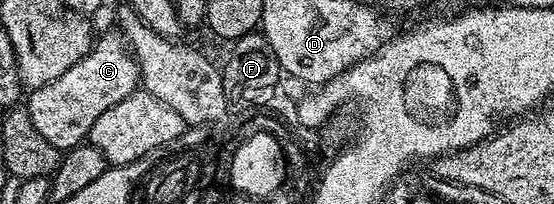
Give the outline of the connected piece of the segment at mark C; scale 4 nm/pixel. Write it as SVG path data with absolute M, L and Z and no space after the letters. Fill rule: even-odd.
M112 29L112 31L105 32L100 39L98 36L92 42L91 52L81 61L77 61L77 65L65 69L65 73L61 73L61 77L57 77L57 81L49 81L49 85L34 88L28 94L31 96L28 97L27 103L25 99L25 109L33 121L33 129L37 129L37 133L41 133L41 137L45 137L45 141L49 141L49 145L53 145L60 153L66 153L69 148L78 147L90 136L93 121L97 121L97 117L101 117L101 113L105 113L105 109L113 109L113 105L117 105L117 101L125 101L125 97L132 95L139 86L139 67L131 48L120 32Z

